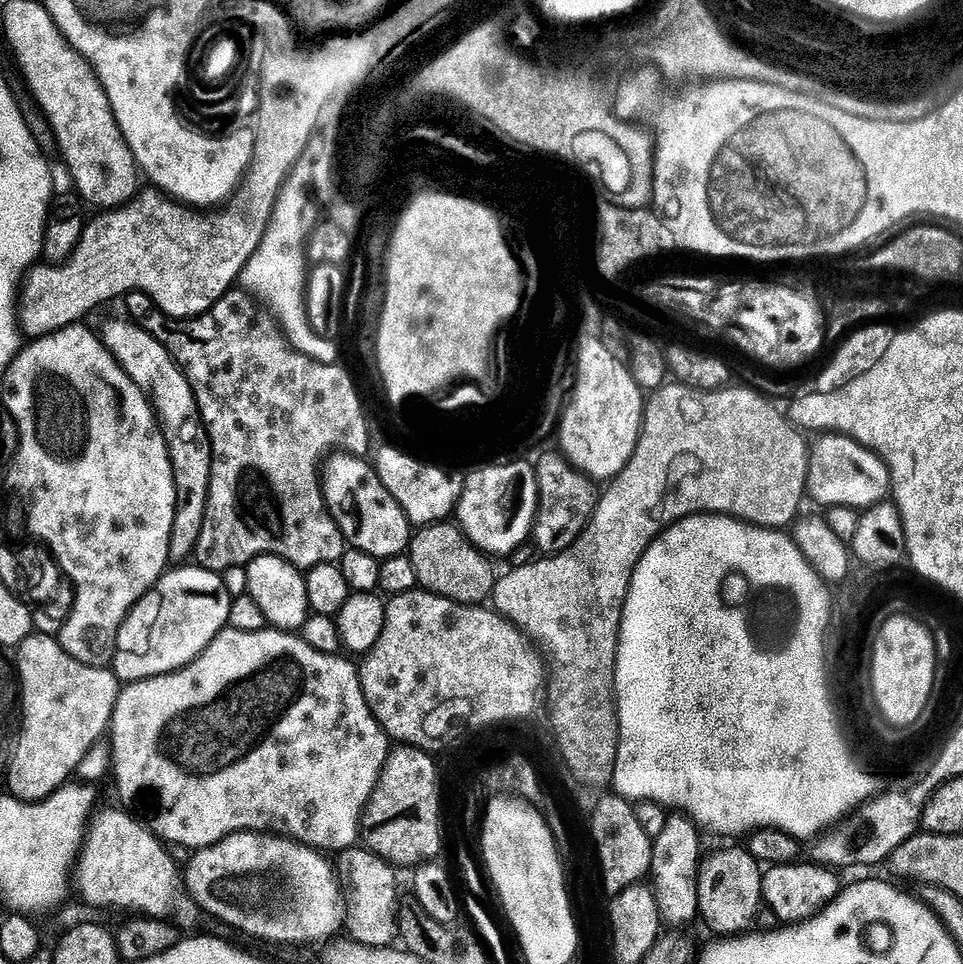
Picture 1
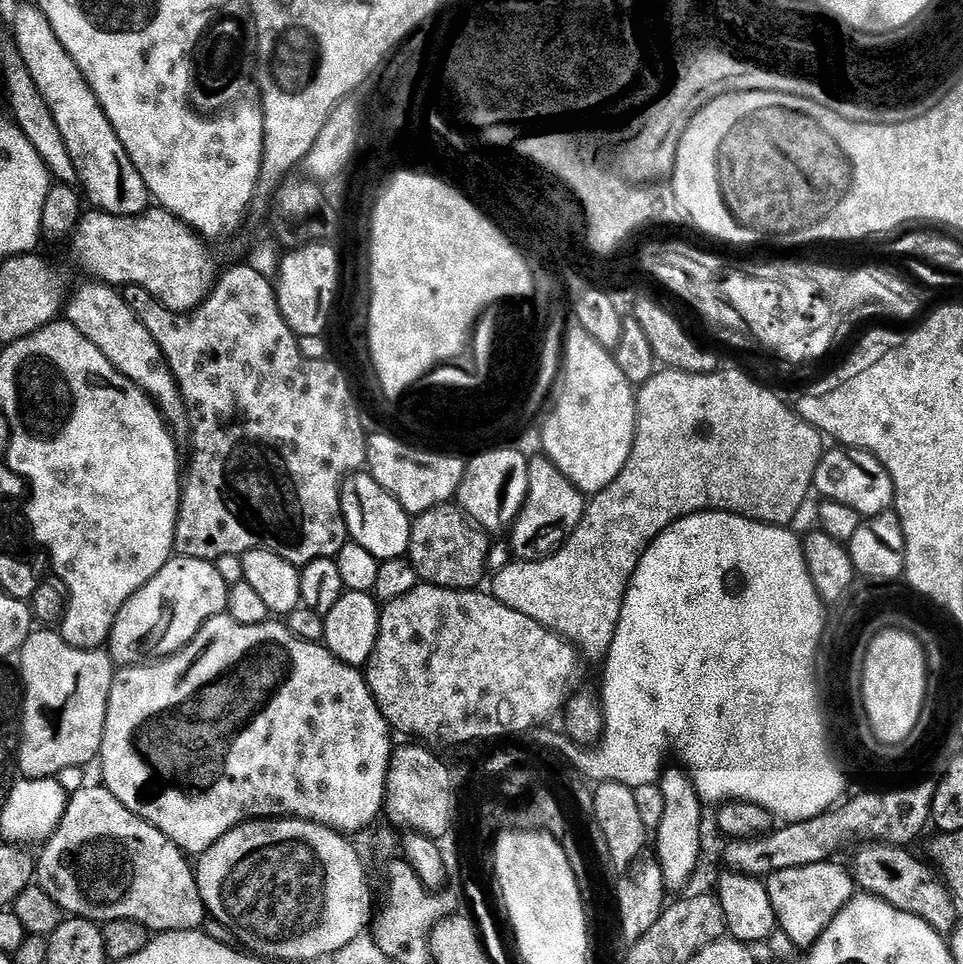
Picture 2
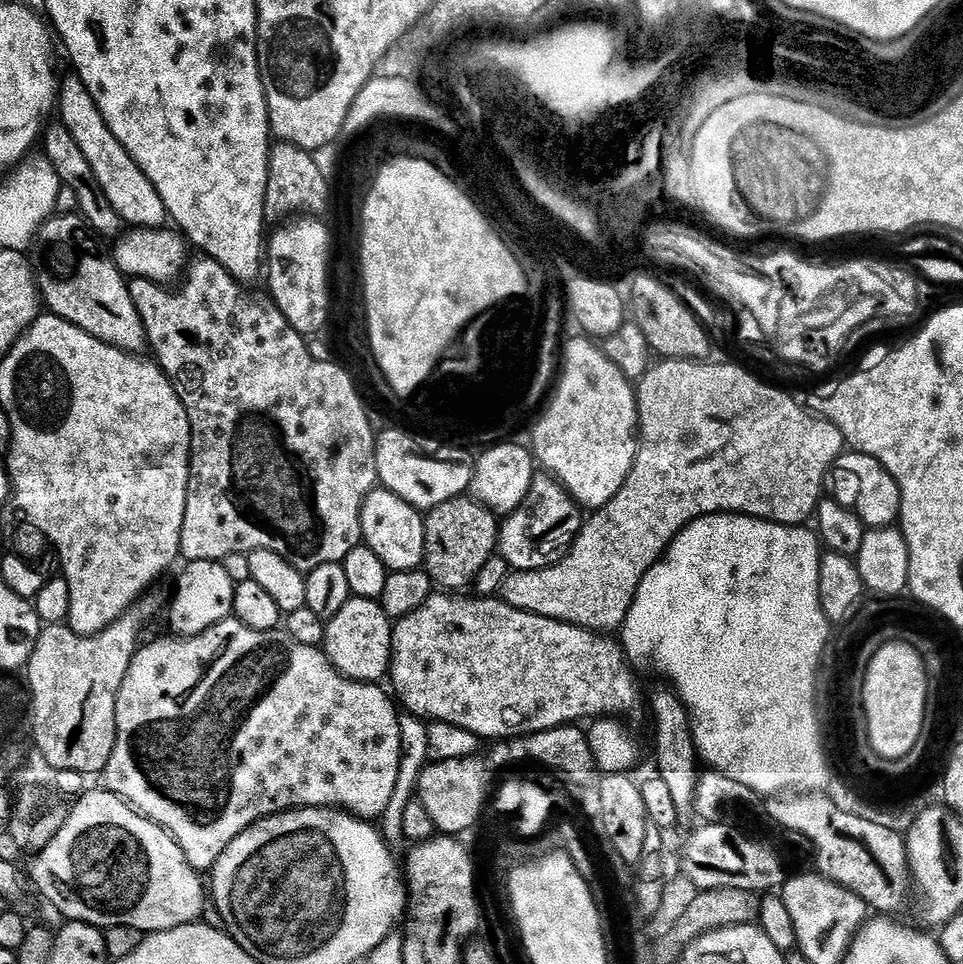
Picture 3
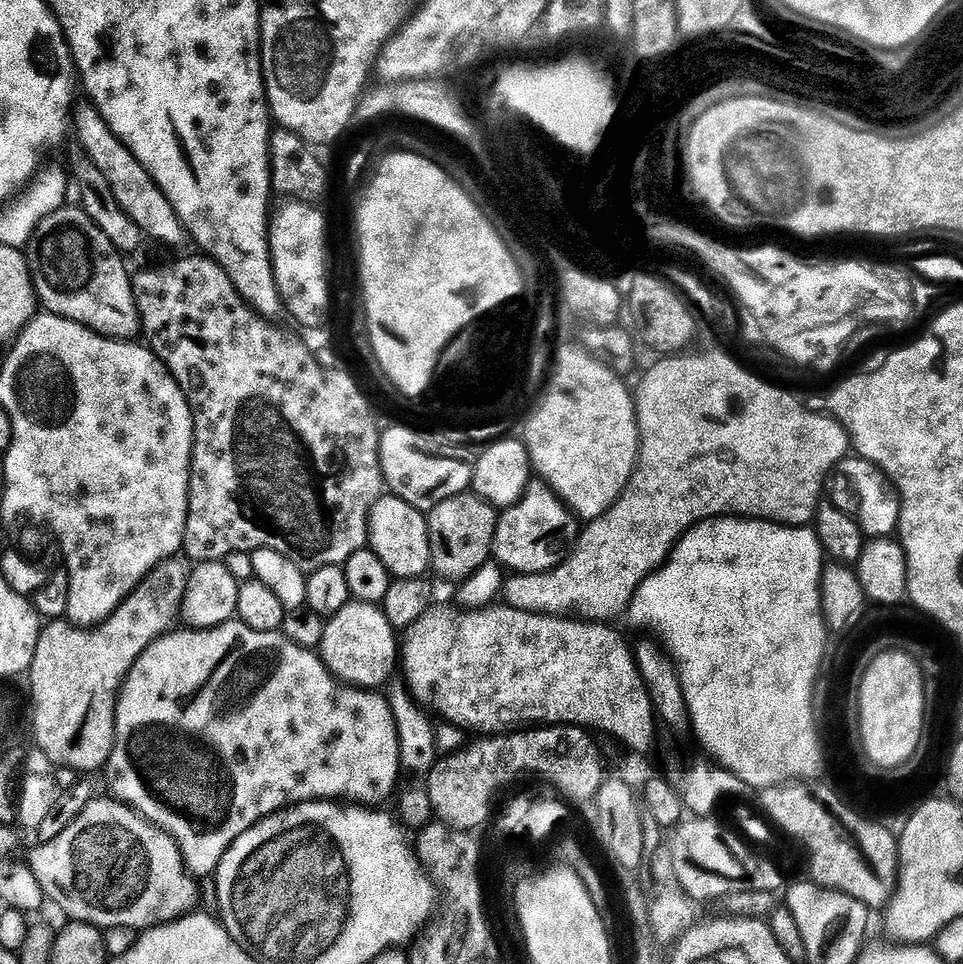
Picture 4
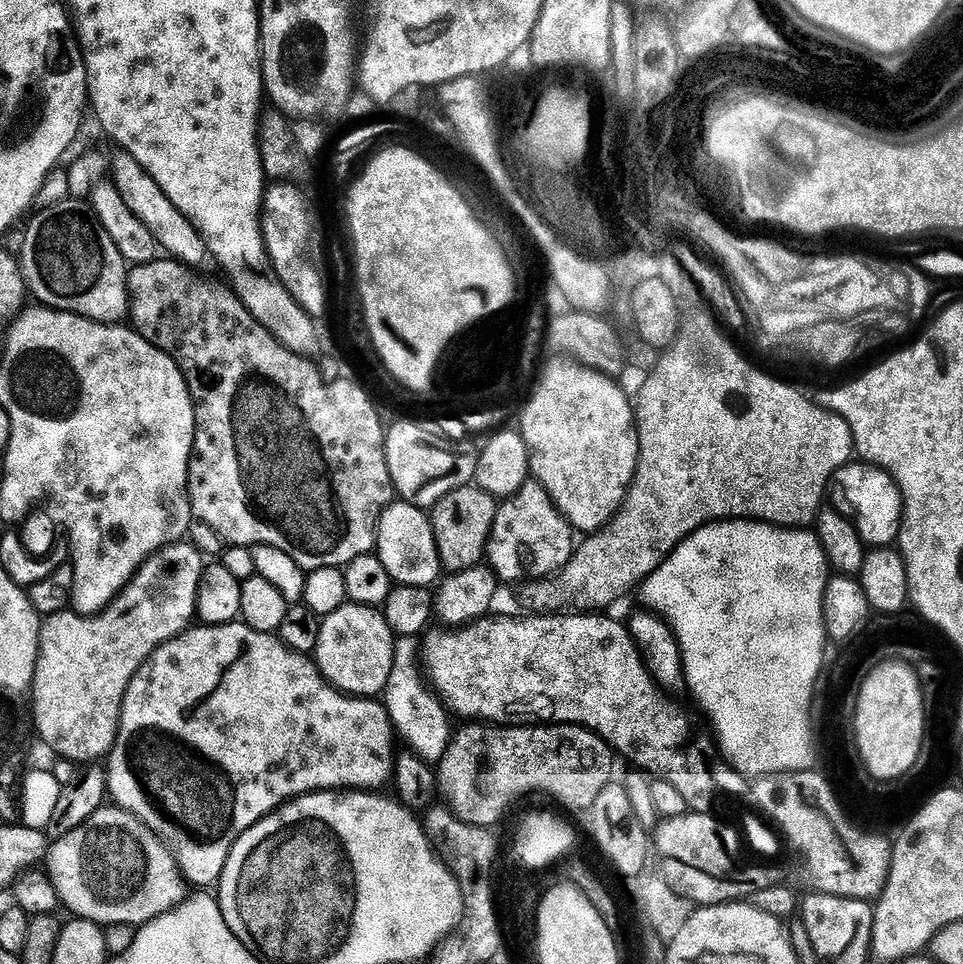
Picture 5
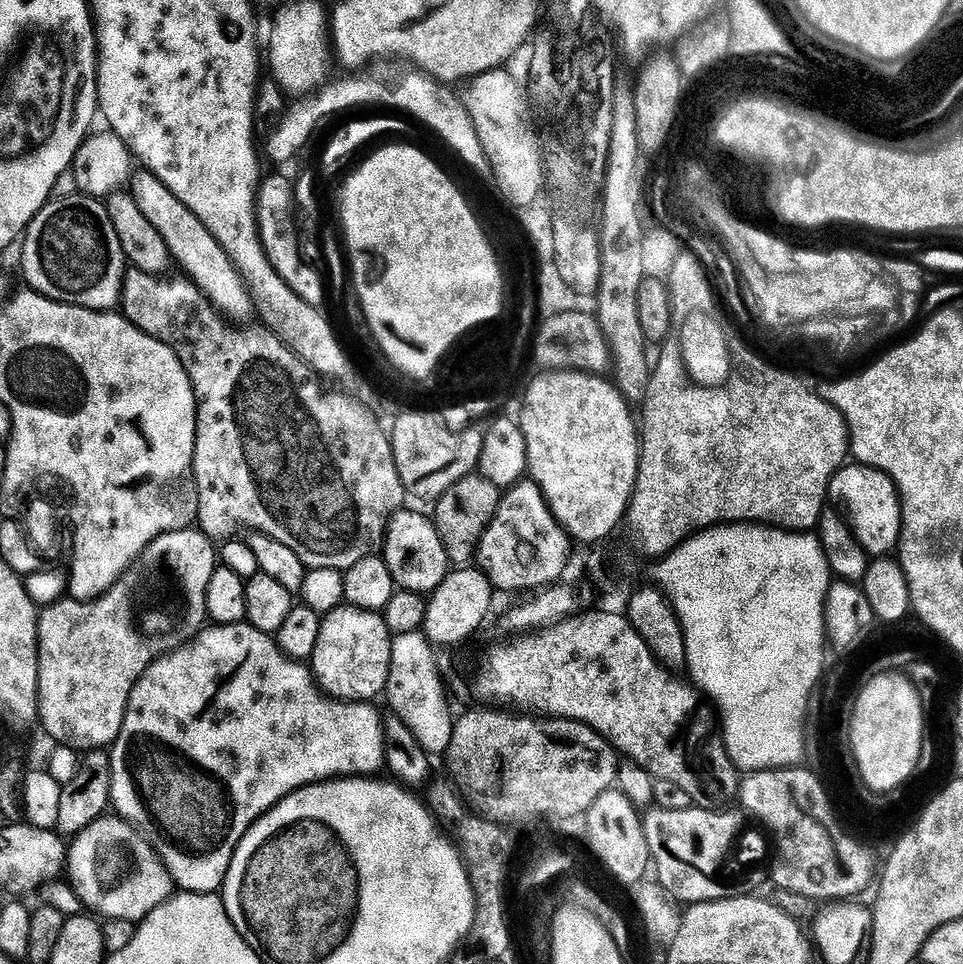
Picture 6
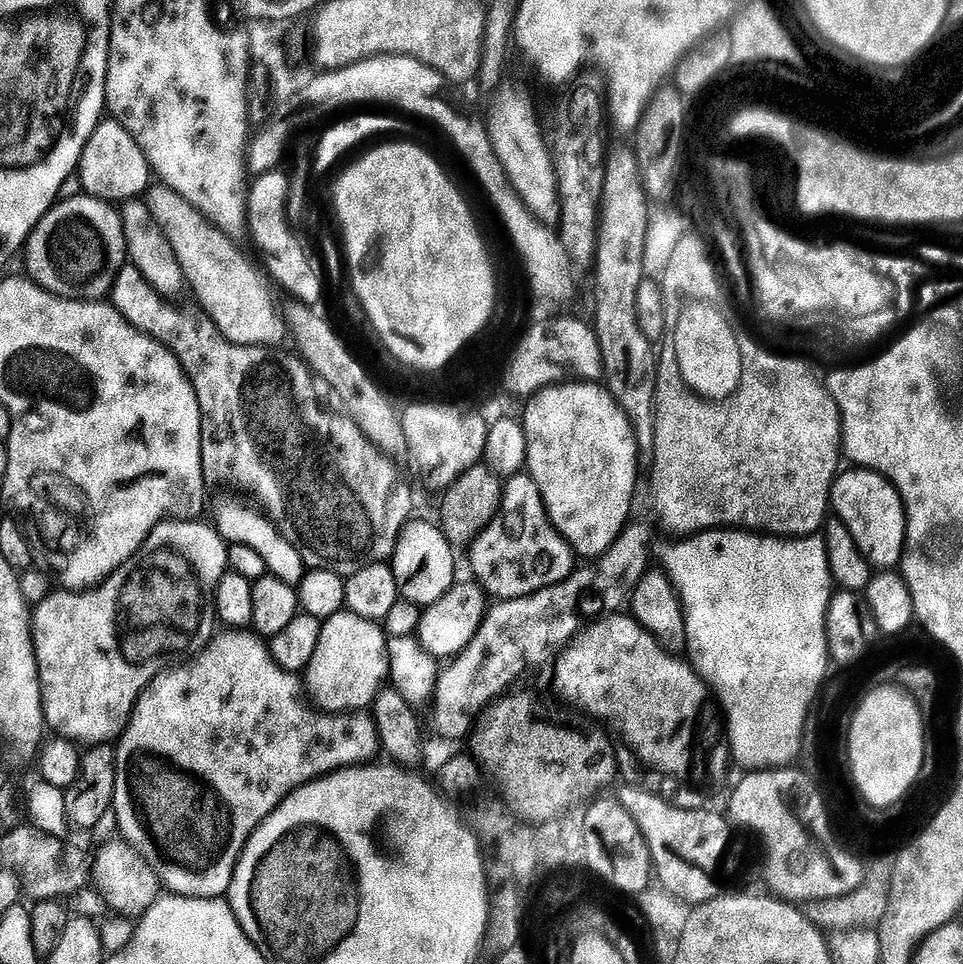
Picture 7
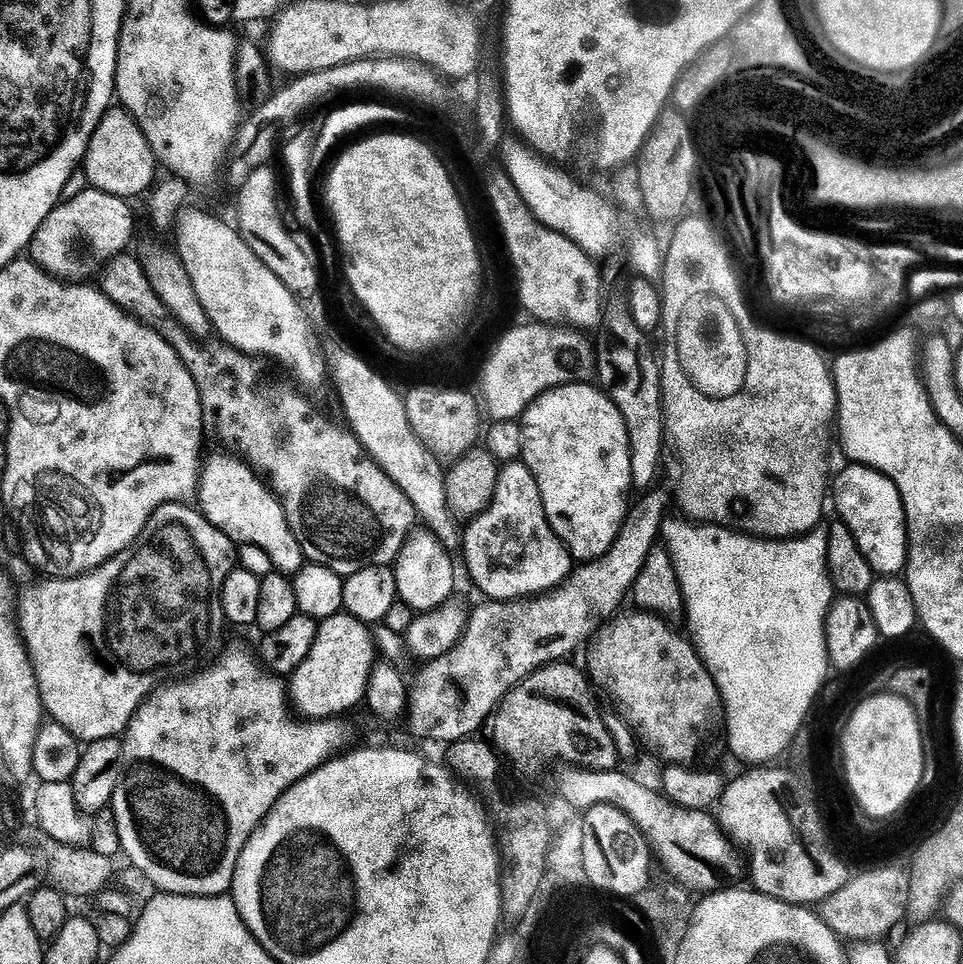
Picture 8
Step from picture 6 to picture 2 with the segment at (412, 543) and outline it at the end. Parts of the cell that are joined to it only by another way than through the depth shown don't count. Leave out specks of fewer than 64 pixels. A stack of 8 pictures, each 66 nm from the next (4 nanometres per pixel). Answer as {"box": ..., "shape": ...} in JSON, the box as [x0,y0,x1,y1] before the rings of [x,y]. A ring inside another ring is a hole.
{"box":[341,474,413,561],"shape":[[[353,474],[344,482],[341,492],[343,514],[351,543],[370,550],[378,561],[399,560],[408,556],[412,538],[413,517],[370,474]]]}

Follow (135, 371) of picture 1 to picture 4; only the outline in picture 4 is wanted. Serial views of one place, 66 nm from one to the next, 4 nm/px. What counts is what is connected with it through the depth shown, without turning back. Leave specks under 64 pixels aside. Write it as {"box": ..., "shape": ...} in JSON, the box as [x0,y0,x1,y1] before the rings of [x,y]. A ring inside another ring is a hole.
{"box":[24,207,140,338],"shape":[[[63,207],[46,214],[28,239],[24,262],[32,280],[32,291],[45,313],[78,322],[95,332],[113,338],[132,338],[140,332],[140,316],[136,313],[136,300],[132,296],[130,271],[124,265],[125,257],[102,234],[102,230],[81,207]]]}

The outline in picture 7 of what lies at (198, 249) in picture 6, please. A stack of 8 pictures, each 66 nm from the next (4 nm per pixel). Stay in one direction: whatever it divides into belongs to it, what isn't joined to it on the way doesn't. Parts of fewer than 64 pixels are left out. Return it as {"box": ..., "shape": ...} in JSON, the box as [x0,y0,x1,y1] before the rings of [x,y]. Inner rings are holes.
{"box":[146,186,290,346],"shape":[[[156,186],[147,193],[146,203],[154,214],[154,218],[160,223],[160,228],[164,236],[170,242],[174,254],[184,271],[184,279],[187,287],[192,288],[194,295],[200,299],[200,304],[205,308],[207,319],[216,325],[223,336],[228,340],[233,340],[236,344],[253,344],[255,346],[273,346],[280,344],[284,340],[284,335],[289,335],[290,329],[285,317],[276,309],[276,304],[272,301],[272,292],[268,289],[266,281],[260,277],[260,272],[236,249],[237,241],[233,237],[227,236],[221,228],[210,223],[197,208],[193,208],[186,198],[182,198],[172,188]]]}

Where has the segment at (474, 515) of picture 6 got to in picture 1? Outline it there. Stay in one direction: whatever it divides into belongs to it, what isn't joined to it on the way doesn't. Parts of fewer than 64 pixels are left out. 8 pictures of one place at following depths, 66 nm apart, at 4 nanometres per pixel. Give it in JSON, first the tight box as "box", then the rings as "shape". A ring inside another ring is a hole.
{"box":[406,522,498,605],"shape":[[[441,522],[439,524],[423,525],[413,535],[406,555],[414,562],[417,585],[426,592],[433,592],[442,598],[450,598],[459,604],[483,605],[491,597],[493,590],[496,589],[498,572],[492,569],[493,561],[468,541],[468,535],[455,523]]]}

